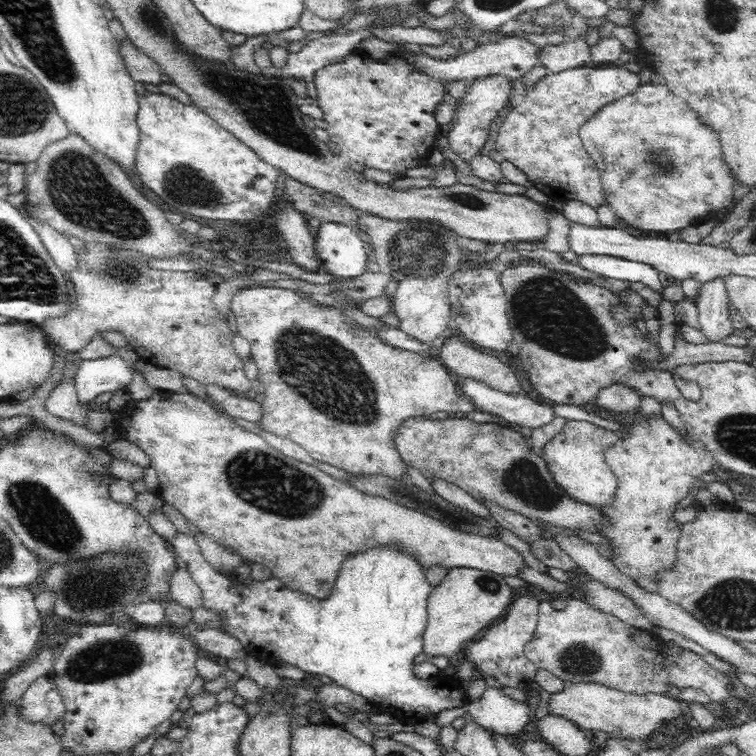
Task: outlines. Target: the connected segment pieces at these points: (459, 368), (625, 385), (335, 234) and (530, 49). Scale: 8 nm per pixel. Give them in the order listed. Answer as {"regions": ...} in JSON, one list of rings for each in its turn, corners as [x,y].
{"regions":[[[[451,336],[440,346],[436,359],[452,375],[484,381],[504,393],[522,392],[520,384],[498,358],[466,346],[460,338]]],[[[612,381],[604,385],[595,396],[598,406],[607,410],[628,413],[639,406],[636,387],[628,381]]],[[[342,223],[321,224],[314,238],[314,247],[323,272],[341,280],[365,271],[364,262],[368,257],[357,232],[357,229]]],[[[499,37],[490,40],[479,39],[472,50],[458,54],[458,56],[448,60],[432,59],[422,53],[420,55],[408,55],[406,53],[404,57],[412,61],[426,74],[443,83],[444,80],[468,80],[472,77],[484,76],[486,73],[502,73],[511,79],[517,79],[530,72],[535,64],[540,63],[542,50],[540,44],[536,44],[526,37]]]]}

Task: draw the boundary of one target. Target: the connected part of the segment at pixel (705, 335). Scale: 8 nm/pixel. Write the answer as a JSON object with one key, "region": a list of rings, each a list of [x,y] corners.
{"region":[[[721,279],[703,283],[692,299],[698,314],[698,333],[706,344],[720,344],[733,334],[729,314],[728,298]]]}

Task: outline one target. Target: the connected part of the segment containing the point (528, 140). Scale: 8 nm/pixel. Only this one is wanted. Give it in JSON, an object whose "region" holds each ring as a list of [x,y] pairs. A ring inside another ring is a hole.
{"region":[[[591,65],[546,75],[530,92],[526,92],[522,103],[509,112],[499,128],[495,150],[526,175],[528,183],[547,196],[549,201],[565,205],[574,200],[597,211],[598,208],[607,204],[605,191],[601,184],[598,167],[584,148],[579,133],[580,127],[584,126],[599,108],[633,93],[640,85],[639,74],[618,67],[600,68]]]}

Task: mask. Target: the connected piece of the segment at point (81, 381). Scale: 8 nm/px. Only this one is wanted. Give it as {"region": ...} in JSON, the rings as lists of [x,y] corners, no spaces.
{"region":[[[114,354],[94,360],[84,360],[74,374],[75,389],[86,406],[103,392],[116,392],[127,387],[134,378],[134,367]]]}

